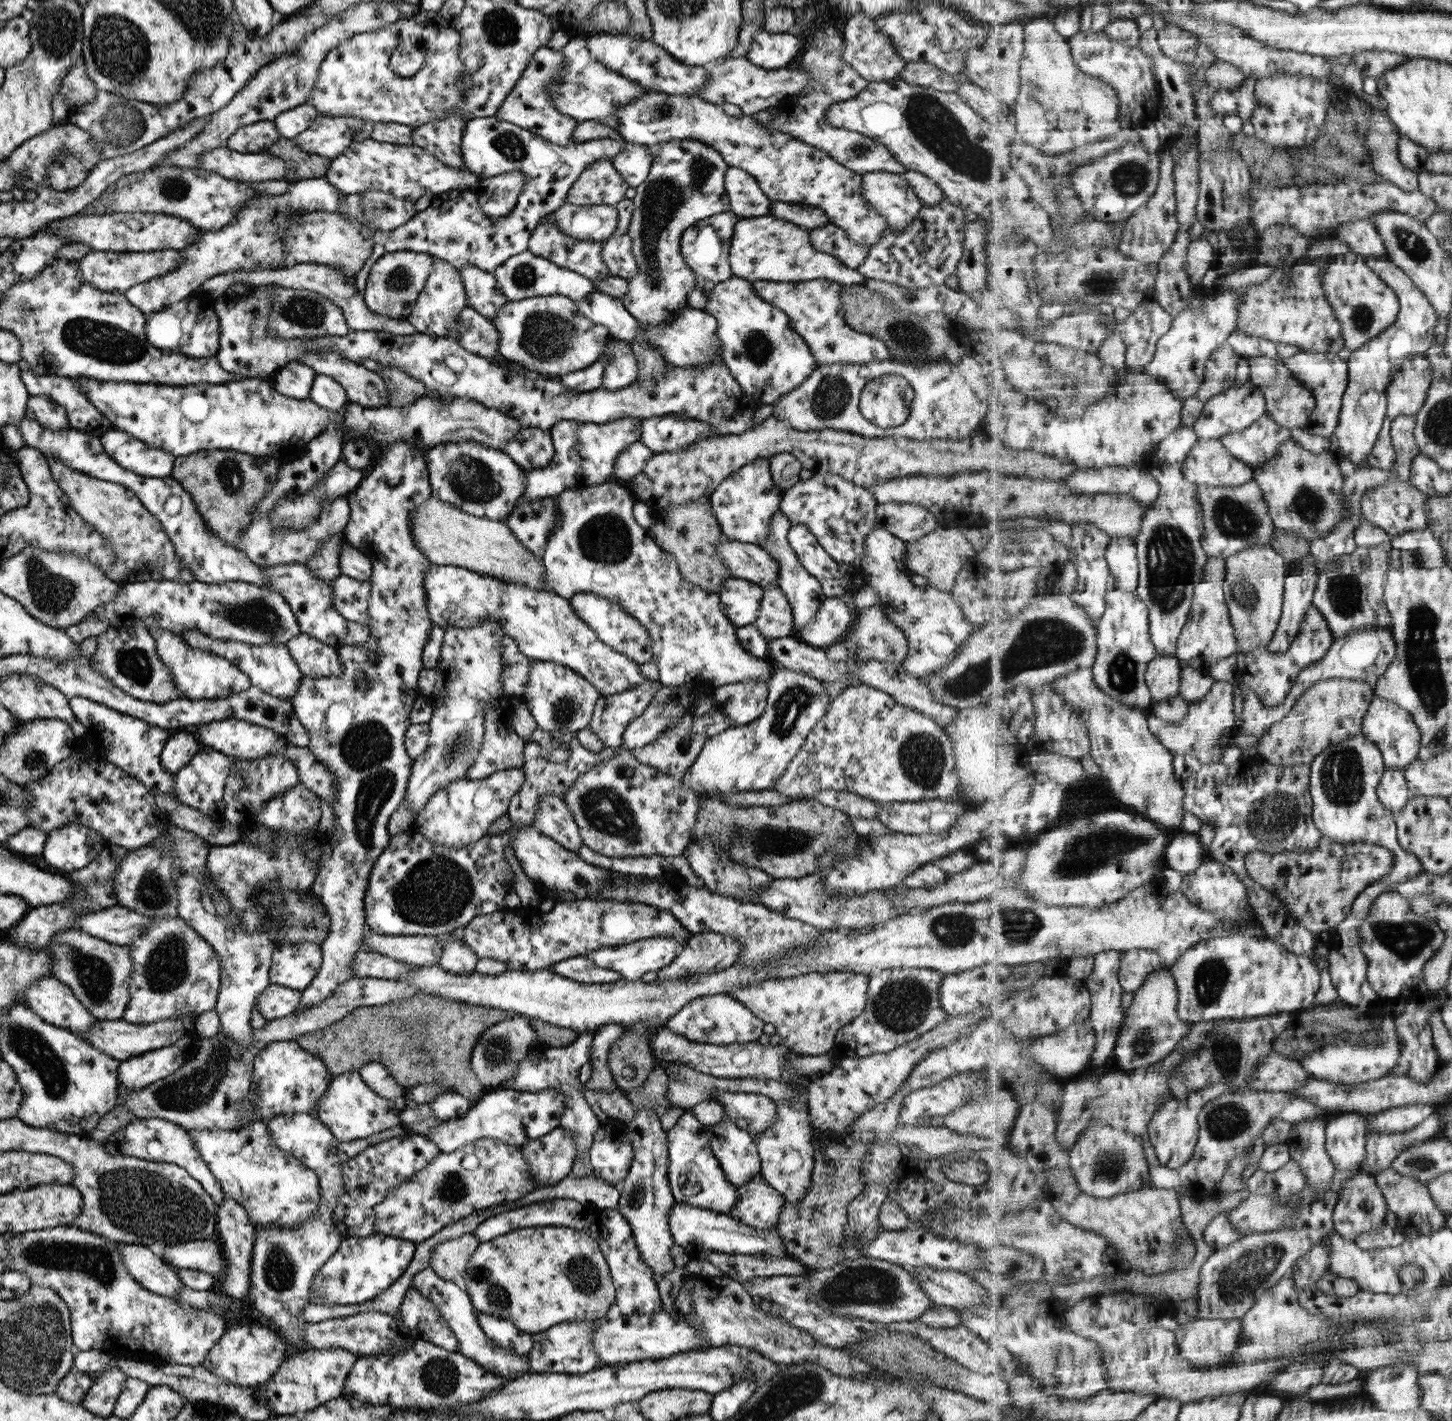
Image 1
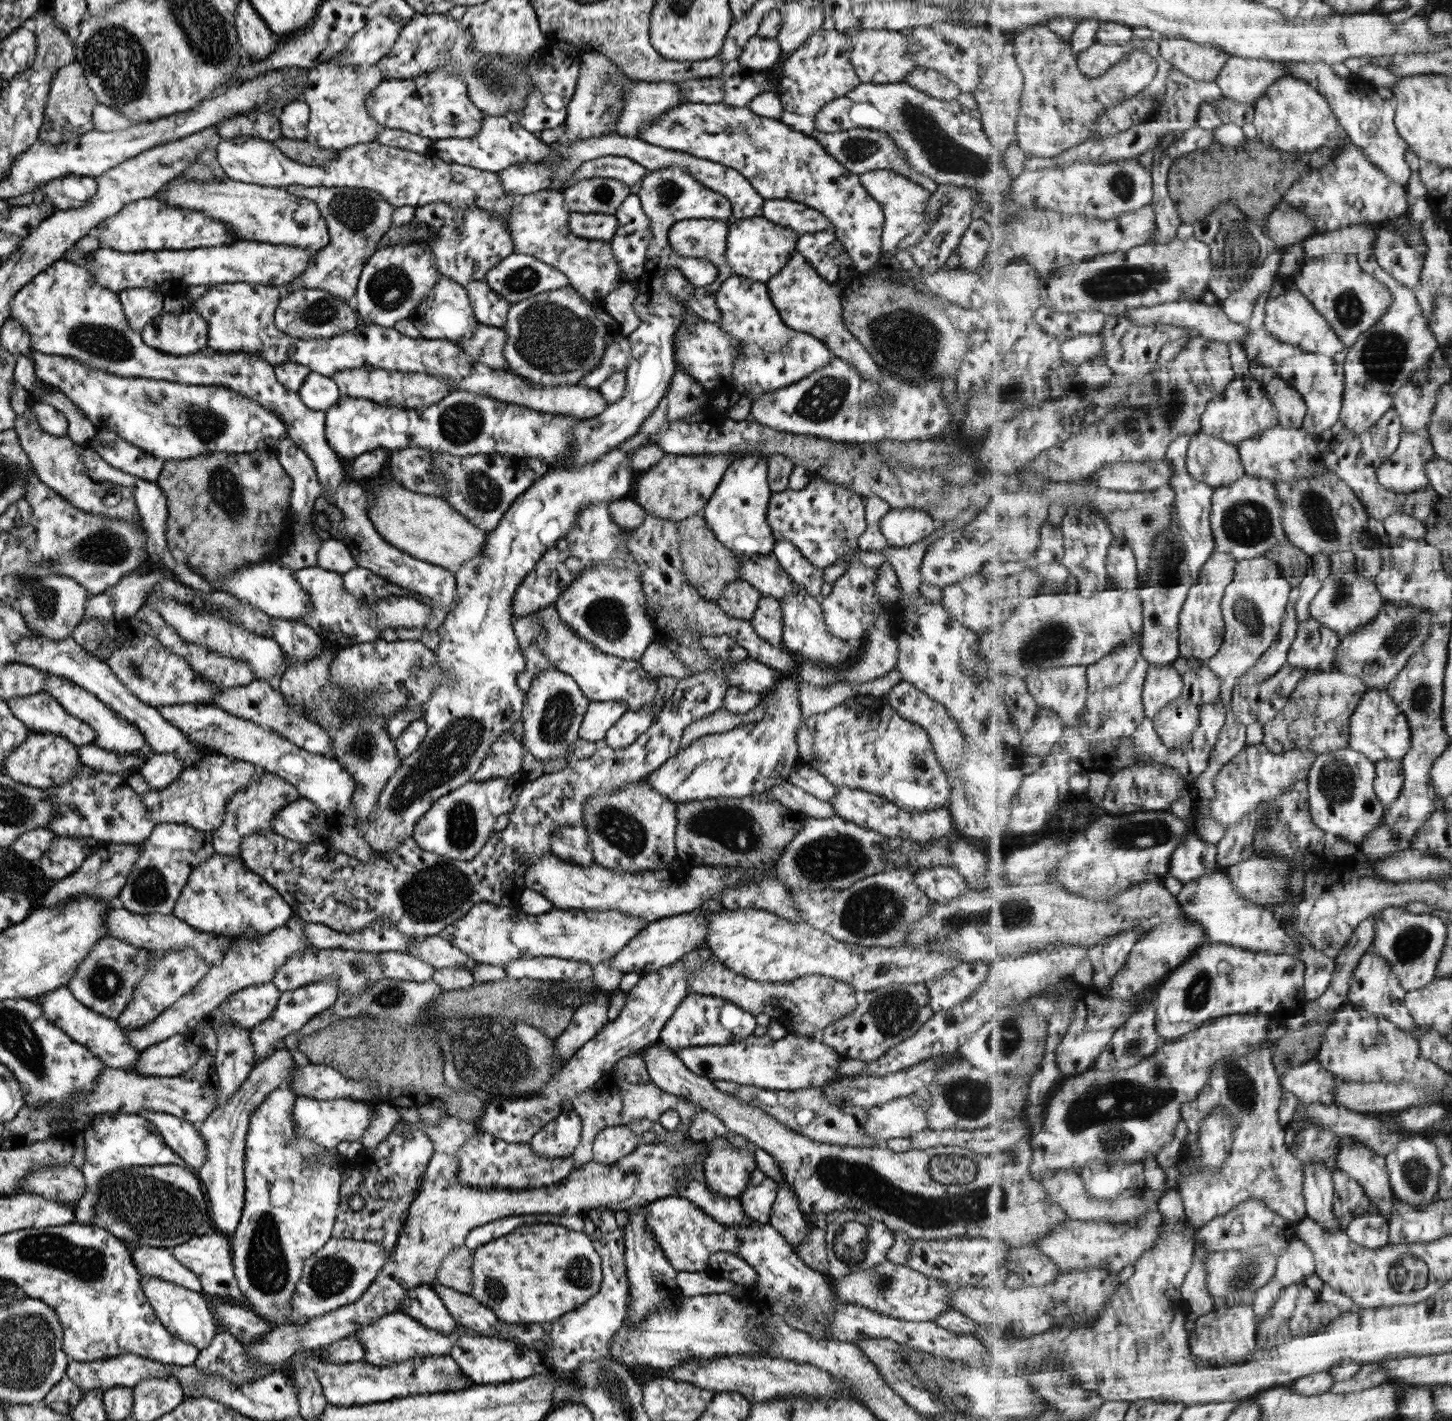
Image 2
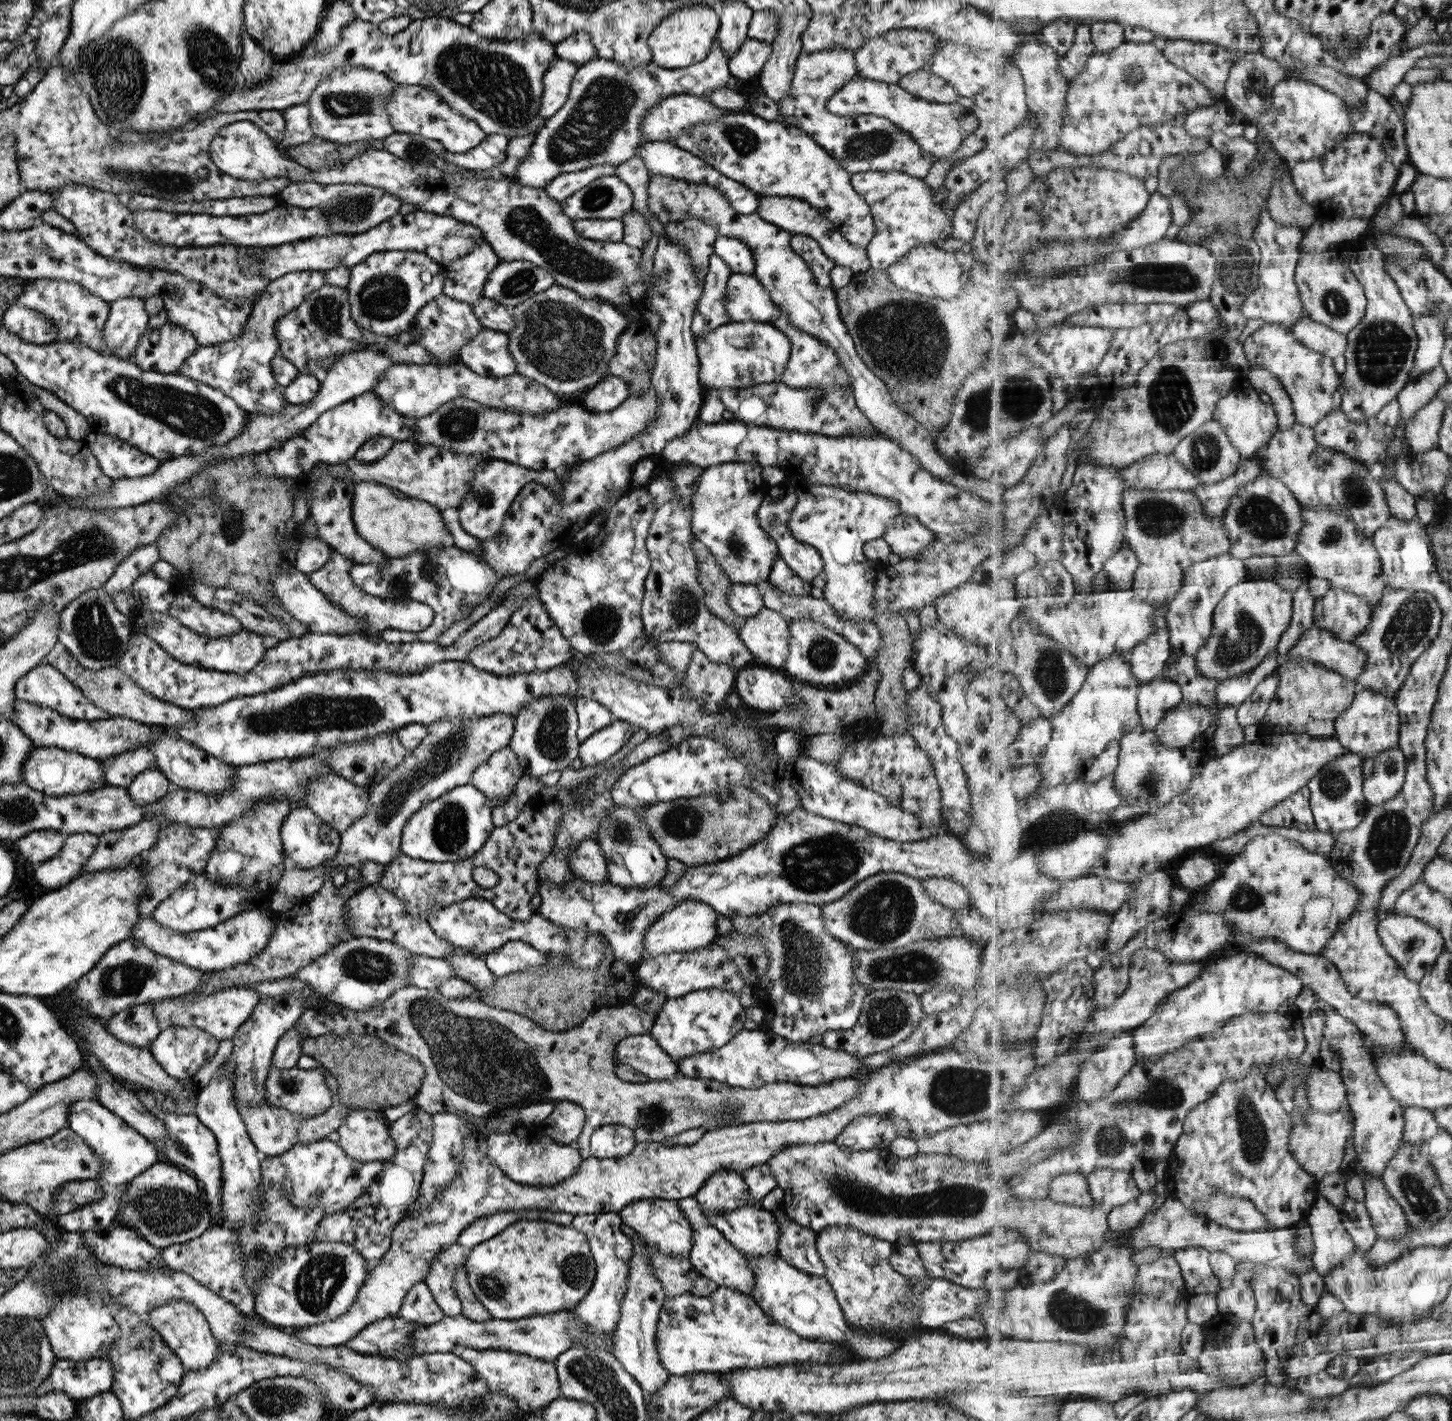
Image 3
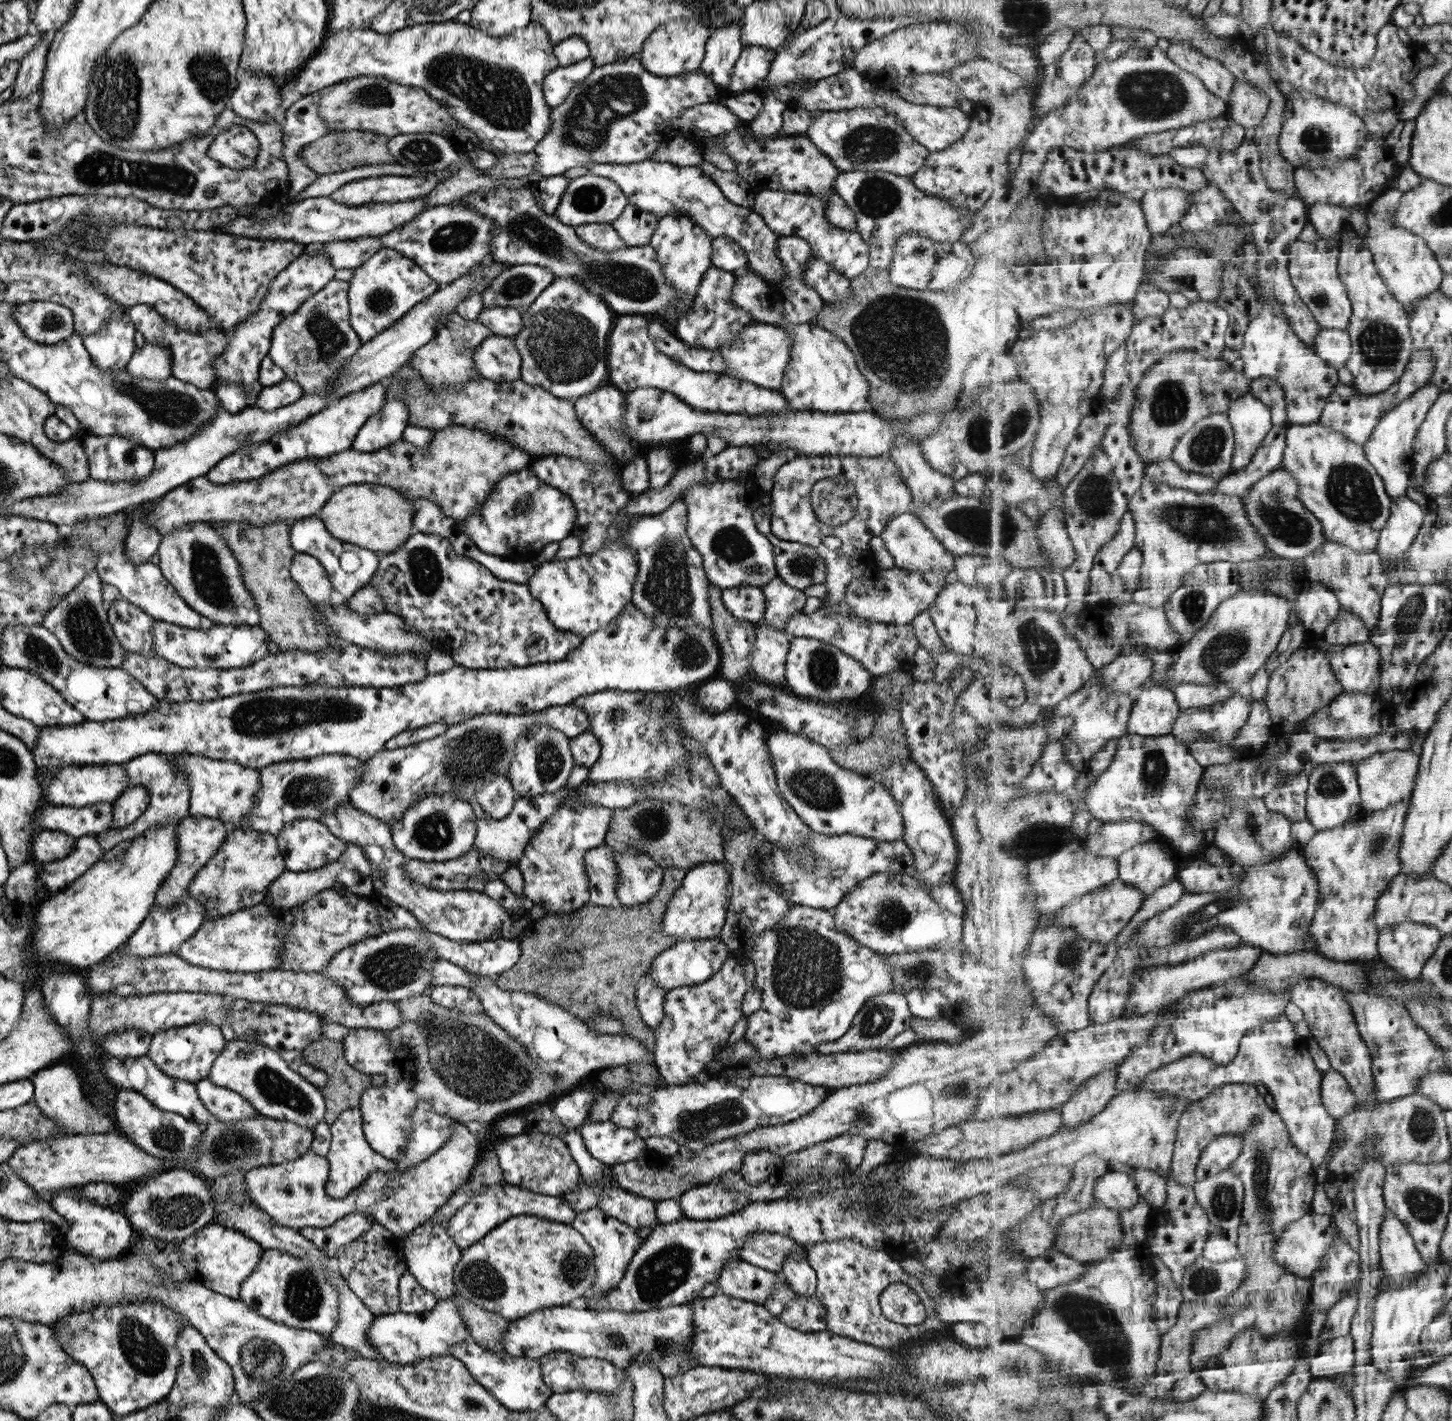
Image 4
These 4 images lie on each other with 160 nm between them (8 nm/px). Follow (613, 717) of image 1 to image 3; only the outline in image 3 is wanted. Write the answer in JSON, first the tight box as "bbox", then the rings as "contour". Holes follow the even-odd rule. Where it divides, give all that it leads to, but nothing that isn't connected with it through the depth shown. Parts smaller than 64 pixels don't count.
{"bbox":[574,697,613,743],"contour":[[[575,697],[574,709],[577,717],[576,737],[579,743],[613,721],[610,712],[590,698]]]}

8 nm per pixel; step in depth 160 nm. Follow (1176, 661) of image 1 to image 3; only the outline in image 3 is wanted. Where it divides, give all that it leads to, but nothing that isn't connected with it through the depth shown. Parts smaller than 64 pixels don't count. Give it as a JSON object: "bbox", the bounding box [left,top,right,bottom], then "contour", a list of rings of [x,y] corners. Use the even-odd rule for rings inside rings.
{"bbox":[1138,675,1184,731],"contour":[[[1164,675],[1151,682],[1143,682],[1138,692],[1140,724],[1147,730],[1155,731],[1164,716],[1184,701],[1182,686]]]}

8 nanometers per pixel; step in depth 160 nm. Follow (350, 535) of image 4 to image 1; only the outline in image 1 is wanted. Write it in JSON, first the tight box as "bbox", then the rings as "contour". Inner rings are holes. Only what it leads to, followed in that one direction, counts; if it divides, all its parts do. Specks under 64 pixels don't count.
{"bbox":[410,497,544,590],"contour":[[[429,497],[410,514],[410,535],[413,544],[430,560],[441,566],[458,566],[477,574],[542,590],[544,568],[542,558],[535,558],[512,535],[503,520],[471,516],[447,501]]]}

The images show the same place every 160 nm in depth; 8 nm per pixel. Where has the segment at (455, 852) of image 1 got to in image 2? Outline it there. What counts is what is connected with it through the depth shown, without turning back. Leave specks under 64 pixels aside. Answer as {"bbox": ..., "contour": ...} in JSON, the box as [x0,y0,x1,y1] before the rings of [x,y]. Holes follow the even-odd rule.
{"bbox":[239,634,747,938],"contour":[[[726,634],[701,637],[698,644],[708,652],[709,656],[716,656],[716,659],[703,672],[690,674],[677,681],[673,694],[664,705],[665,708],[661,708],[657,718],[643,734],[622,749],[613,750],[605,744],[599,744],[589,758],[577,759],[573,756],[564,769],[553,773],[543,772],[532,781],[526,781],[516,798],[515,807],[508,813],[507,826],[499,832],[492,833],[481,851],[471,860],[453,860],[421,851],[409,836],[399,844],[399,847],[389,850],[389,853],[373,852],[373,858],[370,861],[359,862],[353,857],[345,857],[344,854],[337,853],[329,844],[295,843],[271,830],[267,833],[251,833],[243,837],[239,845],[239,857],[247,869],[259,875],[267,885],[281,895],[291,908],[294,918],[303,920],[303,923],[324,924],[336,931],[348,933],[359,931],[369,923],[383,919],[400,930],[404,934],[403,938],[409,938],[409,936],[423,938],[437,935],[446,924],[461,918],[466,910],[477,902],[511,907],[511,903],[524,889],[523,875],[527,873],[531,862],[550,852],[551,835],[561,827],[581,823],[583,800],[596,794],[609,794],[614,790],[621,790],[624,786],[644,778],[648,772],[678,751],[682,732],[689,723],[722,708],[723,697],[730,684],[727,679],[724,679],[725,675],[720,671],[720,664],[739,662],[746,658],[747,653]]]}

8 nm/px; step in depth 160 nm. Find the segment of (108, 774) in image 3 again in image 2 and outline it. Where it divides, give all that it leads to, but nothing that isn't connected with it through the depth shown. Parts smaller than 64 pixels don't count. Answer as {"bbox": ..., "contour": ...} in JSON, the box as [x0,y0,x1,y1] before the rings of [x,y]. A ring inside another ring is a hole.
{"bbox":[78,744,140,778],"contour":[[[95,744],[79,746],[78,757],[81,765],[109,774],[118,774],[123,778],[132,775],[140,768],[140,760],[132,754],[118,755]]]}

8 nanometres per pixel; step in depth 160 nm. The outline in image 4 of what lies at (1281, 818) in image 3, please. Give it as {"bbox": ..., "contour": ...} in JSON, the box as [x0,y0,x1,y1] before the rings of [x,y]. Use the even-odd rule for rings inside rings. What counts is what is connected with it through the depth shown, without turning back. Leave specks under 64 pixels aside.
{"bbox":[1265,774,1310,824],"contour":[[[1305,774],[1287,775],[1286,783],[1270,792],[1265,798],[1265,804],[1271,812],[1285,814],[1294,824],[1308,821],[1307,817],[1307,791],[1310,778]]]}

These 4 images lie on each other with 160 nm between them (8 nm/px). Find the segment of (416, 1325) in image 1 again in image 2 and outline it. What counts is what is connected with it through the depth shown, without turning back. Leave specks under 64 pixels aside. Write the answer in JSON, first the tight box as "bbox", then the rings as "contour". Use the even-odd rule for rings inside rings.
{"bbox":[398,1285,458,1335],"contour":[[[431,1285],[413,1287],[407,1290],[399,1303],[398,1311],[409,1316],[421,1326],[443,1335],[451,1334],[458,1325],[453,1321],[453,1317],[447,1313],[445,1305],[435,1295]]]}

